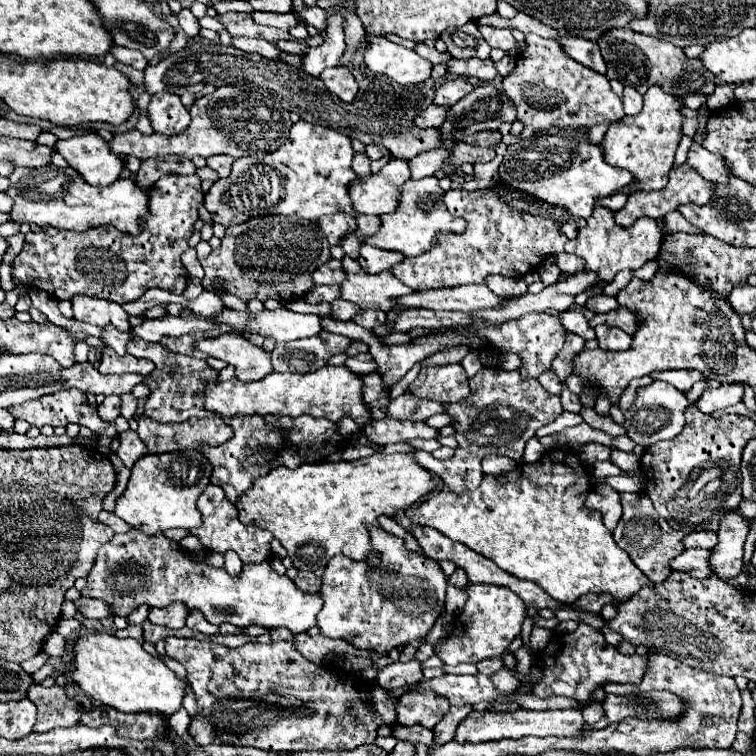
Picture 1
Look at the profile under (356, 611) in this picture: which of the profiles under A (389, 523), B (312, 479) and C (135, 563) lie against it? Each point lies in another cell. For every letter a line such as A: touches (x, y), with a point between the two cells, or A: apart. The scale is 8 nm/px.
A: touches (392, 534)
B: touches (361, 558)
C: touches (320, 609)

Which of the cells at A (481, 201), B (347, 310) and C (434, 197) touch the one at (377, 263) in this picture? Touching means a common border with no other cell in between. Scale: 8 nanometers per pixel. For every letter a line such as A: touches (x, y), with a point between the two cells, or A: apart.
A: touches (396, 262)
B: apart
C: touches (384, 249)

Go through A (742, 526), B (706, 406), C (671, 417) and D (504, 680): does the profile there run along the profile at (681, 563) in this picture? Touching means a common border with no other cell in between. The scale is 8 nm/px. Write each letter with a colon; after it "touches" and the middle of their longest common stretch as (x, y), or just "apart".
A: touches (709, 564)
B: apart
C: apart
D: apart

